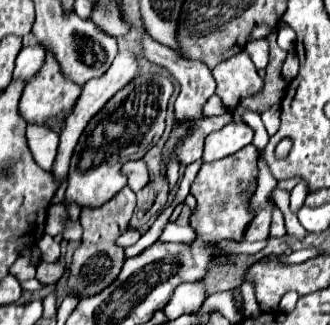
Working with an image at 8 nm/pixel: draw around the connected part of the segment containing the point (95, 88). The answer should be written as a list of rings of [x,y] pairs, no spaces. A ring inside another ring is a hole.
[[[118,52],[116,54],[116,58],[114,58],[114,62],[112,62],[112,66],[108,68],[108,72],[106,74],[102,74],[100,78],[94,78],[94,80],[90,80],[90,82],[86,82],[84,86],[82,86],[82,94],[80,94],[80,98],[76,100],[76,106],[74,106],[74,110],[72,110],[72,114],[66,118],[66,124],[64,124],[64,130],[62,130],[62,134],[60,134],[60,146],[58,146],[58,156],[56,156],[56,162],[54,162],[54,170],[52,170],[52,174],[58,178],[58,180],[62,180],[66,174],[68,174],[68,164],[70,164],[70,158],[72,158],[72,152],[74,152],[74,146],[76,146],[76,142],[78,142],[78,138],[80,138],[80,134],[82,134],[82,130],[86,128],[86,122],[118,92],[118,90],[122,90],[134,76],[136,76],[136,72],[138,72],[138,64],[136,64],[136,54],[134,52]]]

